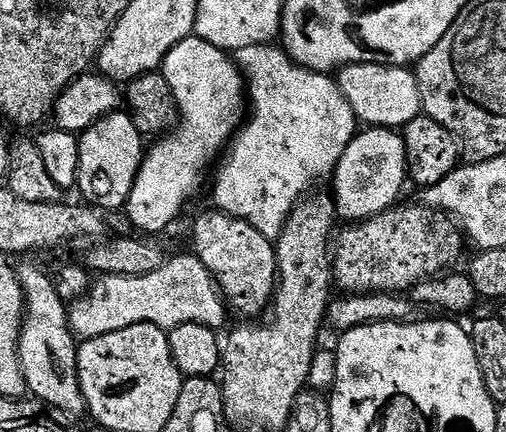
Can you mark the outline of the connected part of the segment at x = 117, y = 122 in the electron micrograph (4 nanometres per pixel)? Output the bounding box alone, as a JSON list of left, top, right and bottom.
[77,112,146,211]

